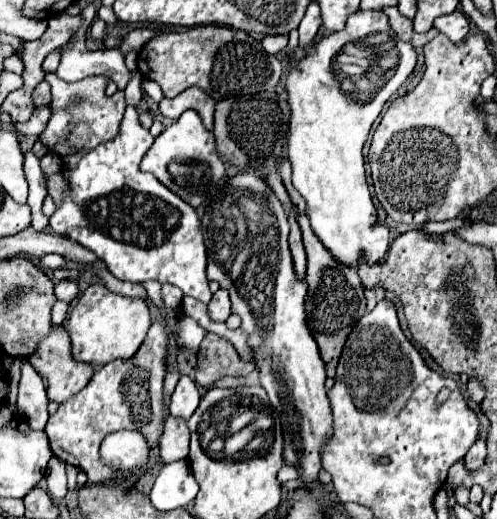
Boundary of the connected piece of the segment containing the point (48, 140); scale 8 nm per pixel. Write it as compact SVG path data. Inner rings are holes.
M47 73L45 81L51 85L51 93L53 93L51 107L55 109L45 129L45 147L59 153L65 165L75 165L75 161L83 157L83 153L91 151L95 145L109 141L111 137L115 137L115 133L119 133L119 121L123 119L125 113L125 101L123 101L123 93L115 93L113 97L105 95L105 87L107 87L105 75L85 77L81 81L67 83L59 79L55 73ZM71 97L83 99L83 103L75 105L71 103ZM63 143L69 145L69 149L63 149Z

